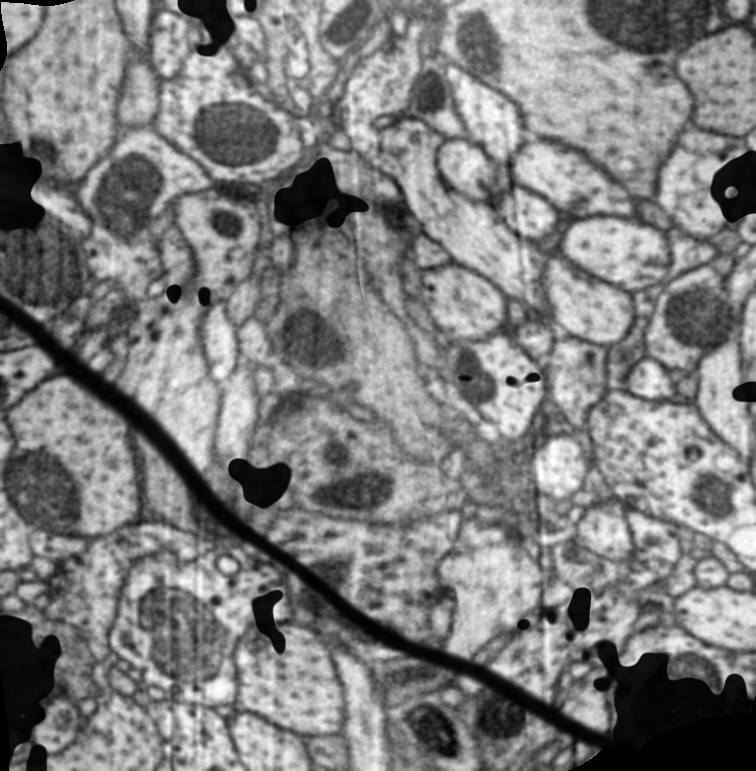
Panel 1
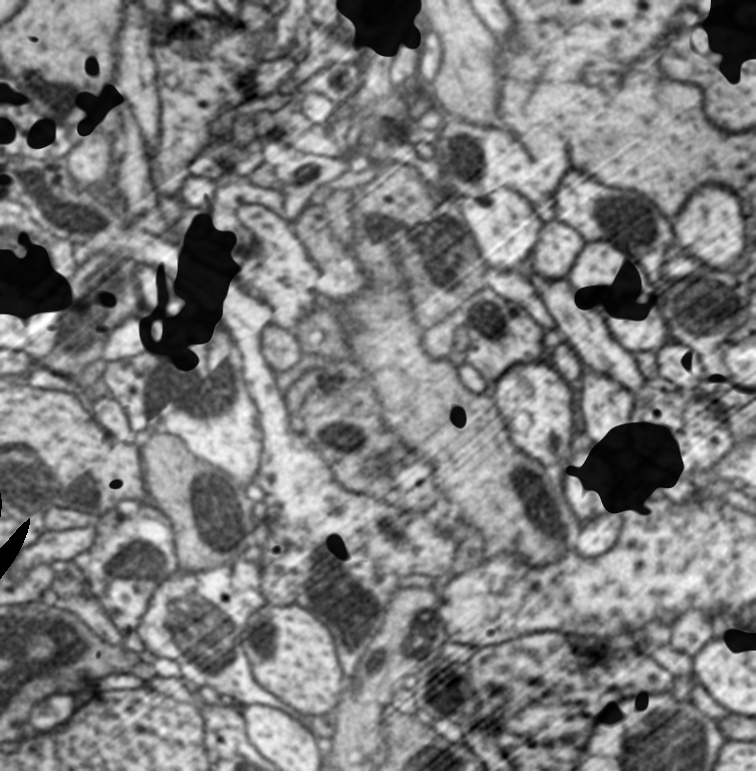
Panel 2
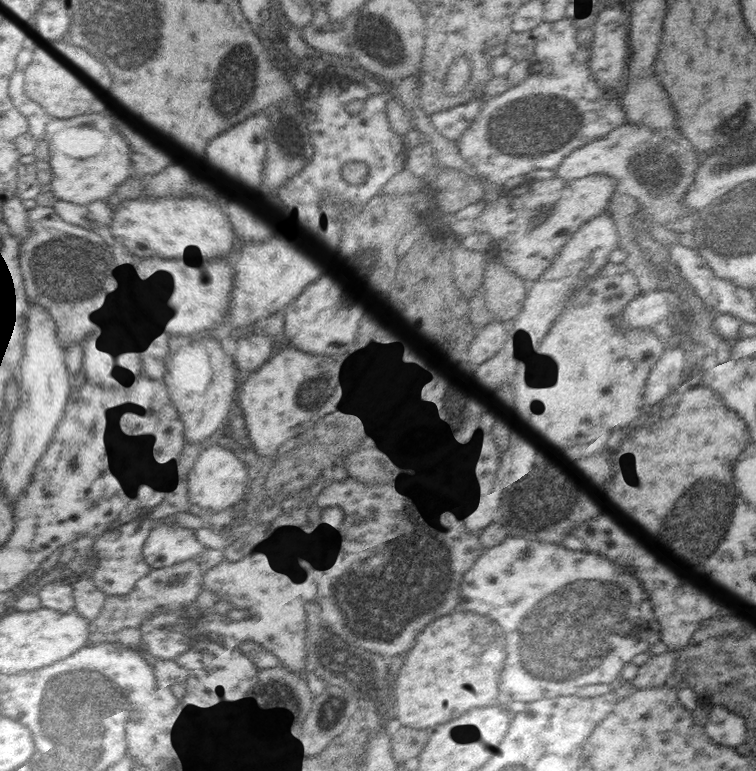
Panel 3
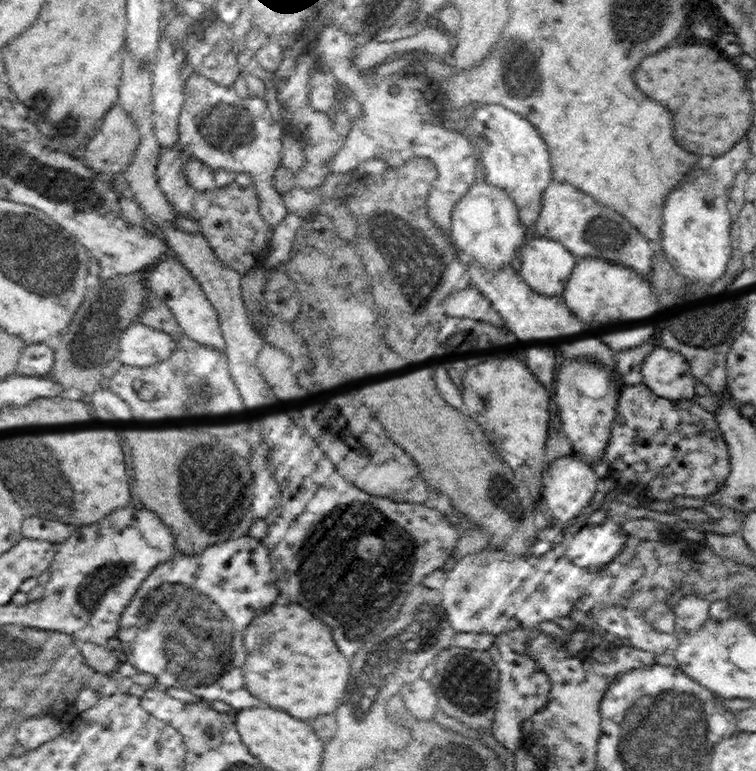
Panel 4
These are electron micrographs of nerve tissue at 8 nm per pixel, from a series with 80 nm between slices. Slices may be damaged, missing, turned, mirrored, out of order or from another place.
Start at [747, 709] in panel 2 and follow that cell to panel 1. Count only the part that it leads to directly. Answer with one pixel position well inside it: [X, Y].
[737, 620]

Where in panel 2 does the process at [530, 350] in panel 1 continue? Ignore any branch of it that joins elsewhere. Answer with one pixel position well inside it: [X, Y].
[566, 361]

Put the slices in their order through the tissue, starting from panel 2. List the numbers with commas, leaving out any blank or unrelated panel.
2, 4, 3, 1

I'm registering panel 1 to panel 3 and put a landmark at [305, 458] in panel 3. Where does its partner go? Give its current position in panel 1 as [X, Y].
[480, 457]

